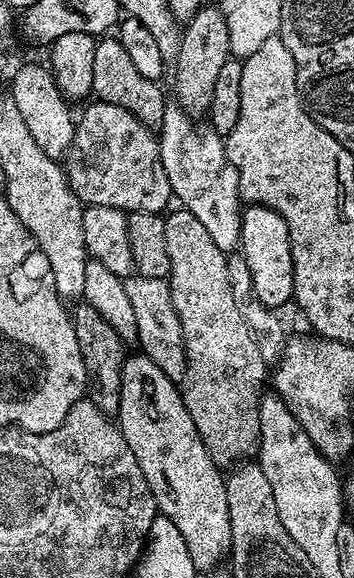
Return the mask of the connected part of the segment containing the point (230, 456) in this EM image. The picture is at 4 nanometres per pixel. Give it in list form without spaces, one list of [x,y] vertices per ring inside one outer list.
[[[182,208],[173,210],[164,217],[163,223],[165,252],[169,252],[173,308],[177,308],[177,316],[181,320],[183,351],[187,357],[187,377],[181,383],[181,393],[211,459],[216,466],[227,468],[250,459],[259,449],[259,400],[265,393],[263,377],[266,374],[268,377],[269,366],[263,362],[257,340],[253,332],[249,332],[249,324],[245,324],[233,300],[233,292],[229,288],[227,254],[217,248],[217,244],[213,244],[213,236],[209,236],[205,224],[201,224],[193,212]]]

